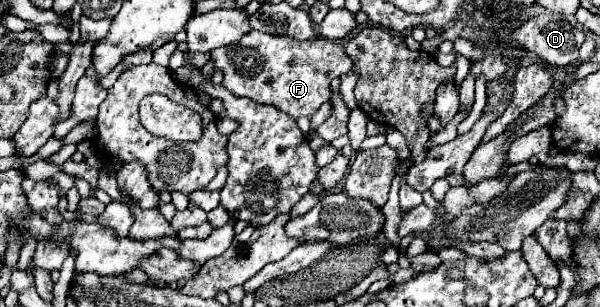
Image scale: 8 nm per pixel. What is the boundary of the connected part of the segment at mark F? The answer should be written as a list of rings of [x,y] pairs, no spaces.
[[[253,29],[249,33],[245,33],[237,45],[225,45],[225,47],[213,49],[209,55],[211,55],[209,61],[213,63],[213,71],[223,71],[223,83],[229,91],[233,91],[235,95],[241,95],[241,97],[249,97],[253,101],[275,105],[277,109],[291,115],[293,119],[297,119],[301,115],[309,117],[311,113],[315,113],[319,109],[319,105],[329,101],[329,83],[335,77],[349,73],[353,67],[351,59],[345,55],[343,47],[335,41],[329,41],[323,37],[317,37],[313,41],[297,41],[293,37],[267,35],[267,33],[253,31]]]

